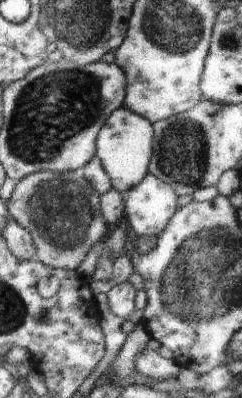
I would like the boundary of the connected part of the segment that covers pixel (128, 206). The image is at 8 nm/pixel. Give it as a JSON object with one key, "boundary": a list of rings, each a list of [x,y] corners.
{"boundary":[[[150,173],[137,186],[125,192],[123,197],[125,220],[131,223],[138,236],[158,237],[178,210],[178,197],[169,184]]]}

